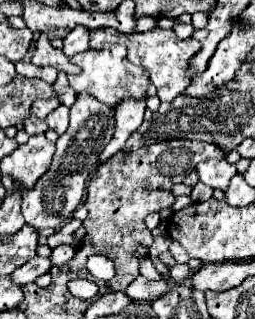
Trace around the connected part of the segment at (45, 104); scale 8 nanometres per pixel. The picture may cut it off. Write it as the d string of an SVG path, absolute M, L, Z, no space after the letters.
M43 99L43 101L35 101L31 107L31 113L39 119L45 119L51 111L55 111L61 103L57 99Z

